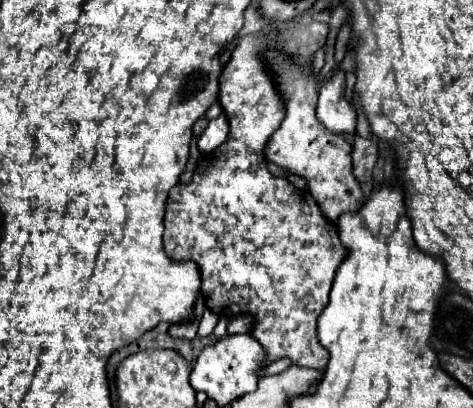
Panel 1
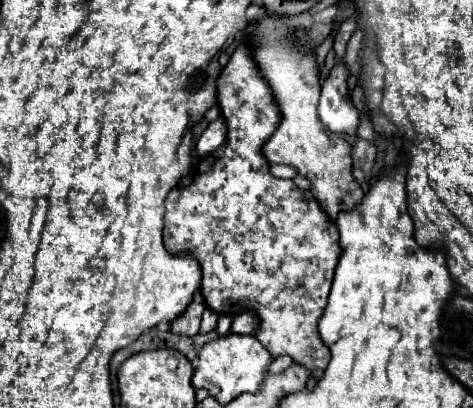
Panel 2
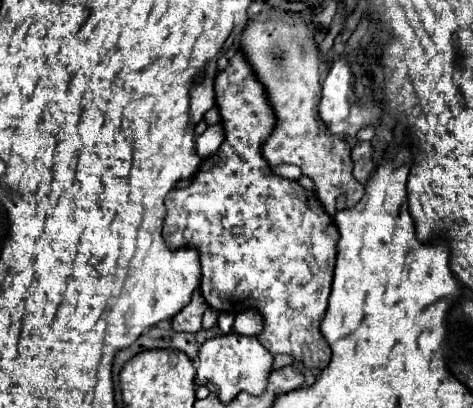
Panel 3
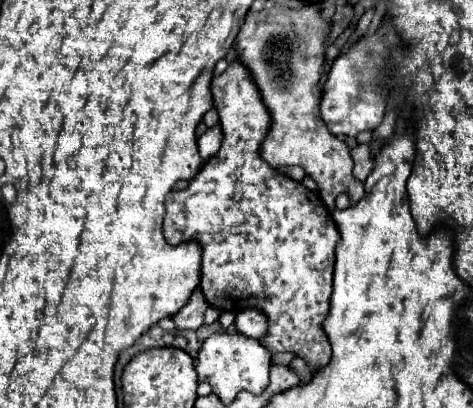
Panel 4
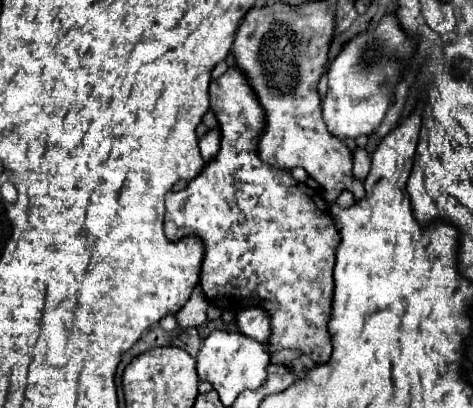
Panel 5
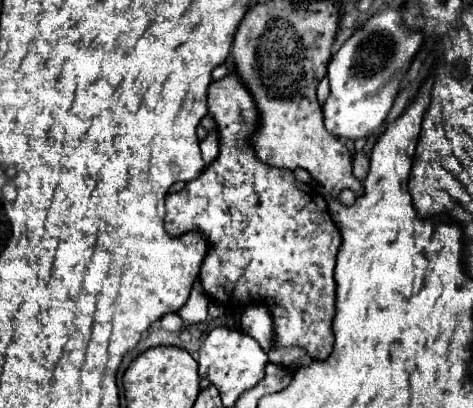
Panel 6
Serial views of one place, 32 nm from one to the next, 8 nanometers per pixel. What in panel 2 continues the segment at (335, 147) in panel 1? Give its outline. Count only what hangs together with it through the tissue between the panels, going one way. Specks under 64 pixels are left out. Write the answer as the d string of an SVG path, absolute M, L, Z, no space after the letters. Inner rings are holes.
M264 16L262 24L252 32L254 60L258 62L264 78L274 90L276 102L282 110L282 120L276 132L264 146L264 156L270 164L286 164L310 180L310 190L320 208L336 220L338 212L352 210L364 198L360 184L352 176L352 146L346 140L330 138L330 132L320 124L316 114L320 96L320 78L314 54L304 56L288 42L288 18Z

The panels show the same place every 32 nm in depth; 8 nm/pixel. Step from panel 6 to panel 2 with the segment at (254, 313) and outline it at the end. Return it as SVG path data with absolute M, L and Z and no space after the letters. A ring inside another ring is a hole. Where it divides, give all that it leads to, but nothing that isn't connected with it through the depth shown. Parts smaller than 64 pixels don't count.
M244 312L244 314L240 314L240 316L234 318L234 322L230 326L230 332L232 334L254 334L256 324L258 324L258 318L254 314Z

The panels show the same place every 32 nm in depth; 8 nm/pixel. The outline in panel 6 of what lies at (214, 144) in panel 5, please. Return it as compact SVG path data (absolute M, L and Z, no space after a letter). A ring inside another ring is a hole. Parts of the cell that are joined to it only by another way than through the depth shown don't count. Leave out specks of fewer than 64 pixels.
M212 130L208 132L208 136L200 142L200 148L202 148L202 158L206 164L210 164L216 156L218 156L218 132Z

